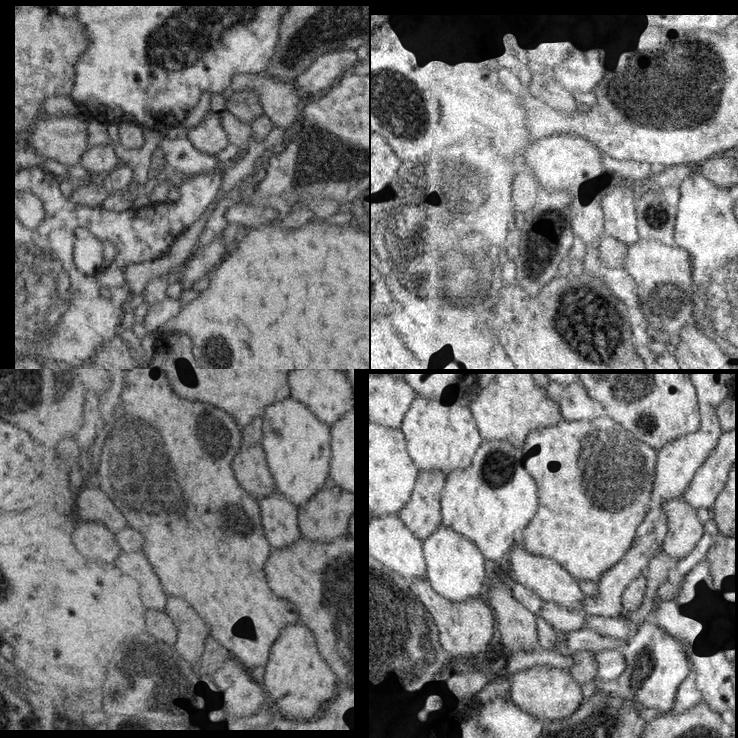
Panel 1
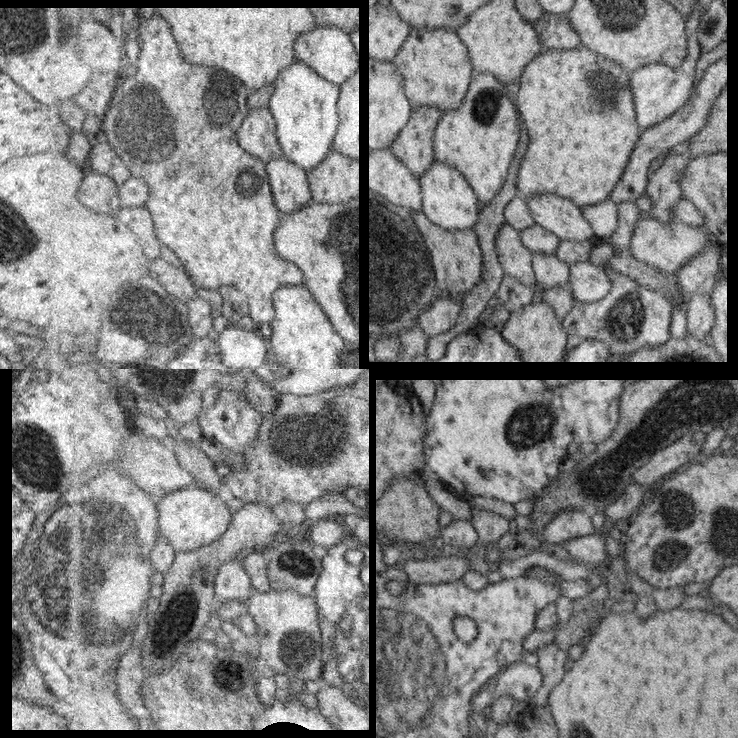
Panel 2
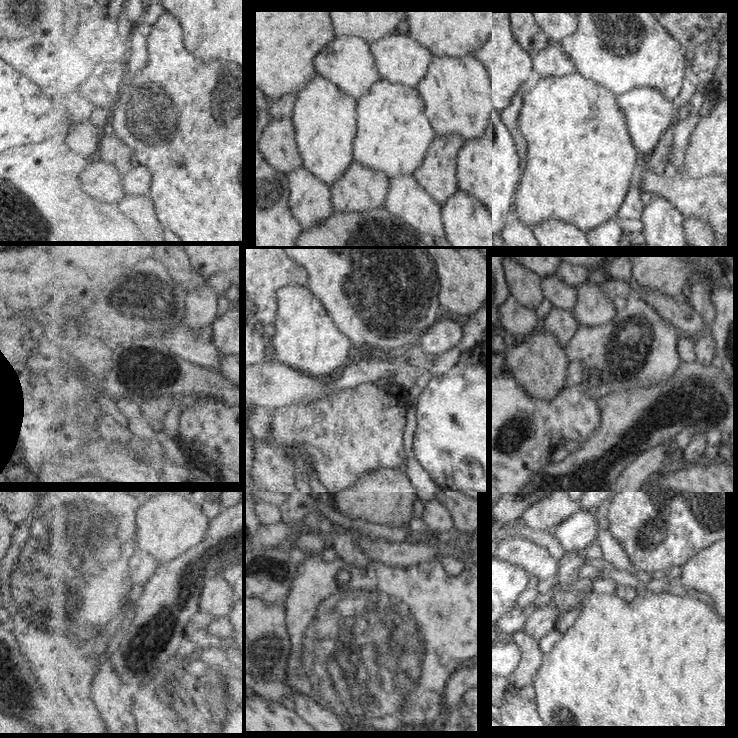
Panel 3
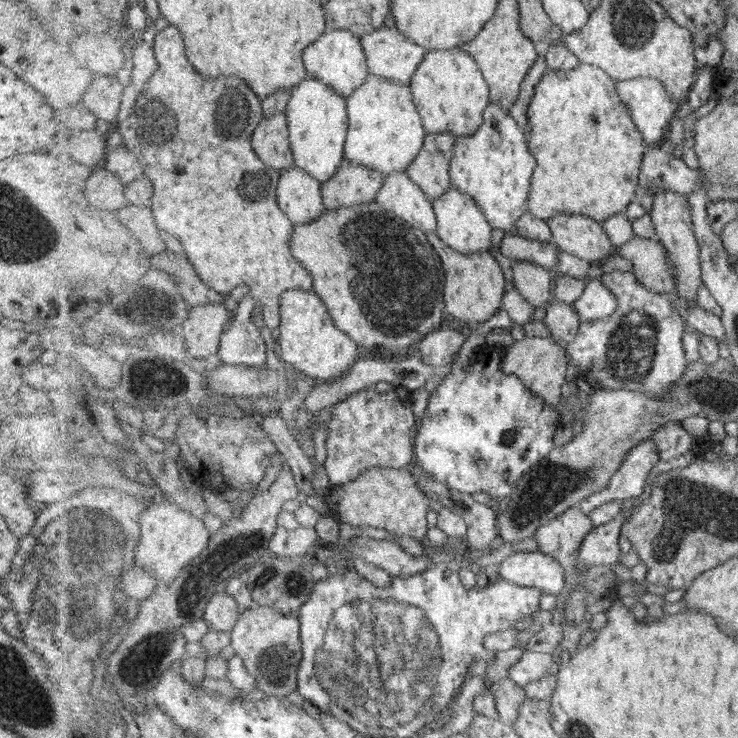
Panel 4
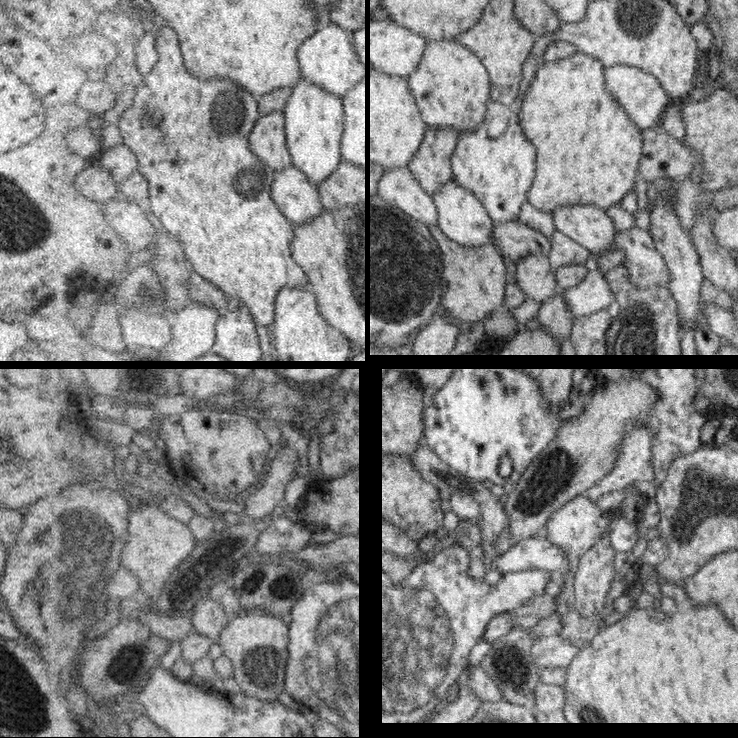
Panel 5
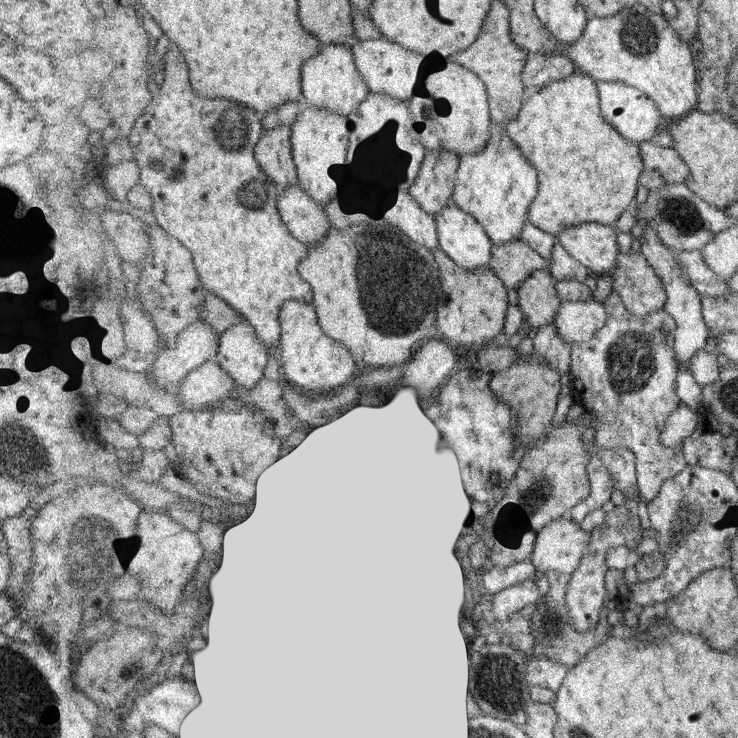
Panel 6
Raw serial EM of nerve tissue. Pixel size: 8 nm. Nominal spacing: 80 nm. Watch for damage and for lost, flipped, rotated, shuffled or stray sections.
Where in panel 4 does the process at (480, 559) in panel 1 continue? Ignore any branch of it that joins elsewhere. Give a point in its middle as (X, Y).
(462, 223)

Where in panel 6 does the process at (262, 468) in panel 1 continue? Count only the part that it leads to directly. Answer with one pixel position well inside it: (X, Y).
(275, 150)

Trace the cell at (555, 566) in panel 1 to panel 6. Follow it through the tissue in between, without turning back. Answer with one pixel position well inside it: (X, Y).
(597, 246)

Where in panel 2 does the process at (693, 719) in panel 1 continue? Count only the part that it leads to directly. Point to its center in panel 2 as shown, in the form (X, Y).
(704, 394)

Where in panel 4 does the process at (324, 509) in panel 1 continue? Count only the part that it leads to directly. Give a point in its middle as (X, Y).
(355, 184)

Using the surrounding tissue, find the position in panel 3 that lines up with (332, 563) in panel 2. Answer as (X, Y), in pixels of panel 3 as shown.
(304, 565)

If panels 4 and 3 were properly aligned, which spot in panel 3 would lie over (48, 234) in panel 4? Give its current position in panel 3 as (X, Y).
(44, 228)

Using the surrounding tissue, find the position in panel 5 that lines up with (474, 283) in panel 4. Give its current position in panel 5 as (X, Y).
(474, 268)

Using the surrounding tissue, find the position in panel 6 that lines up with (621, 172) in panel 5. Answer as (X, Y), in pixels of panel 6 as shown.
(621, 187)

